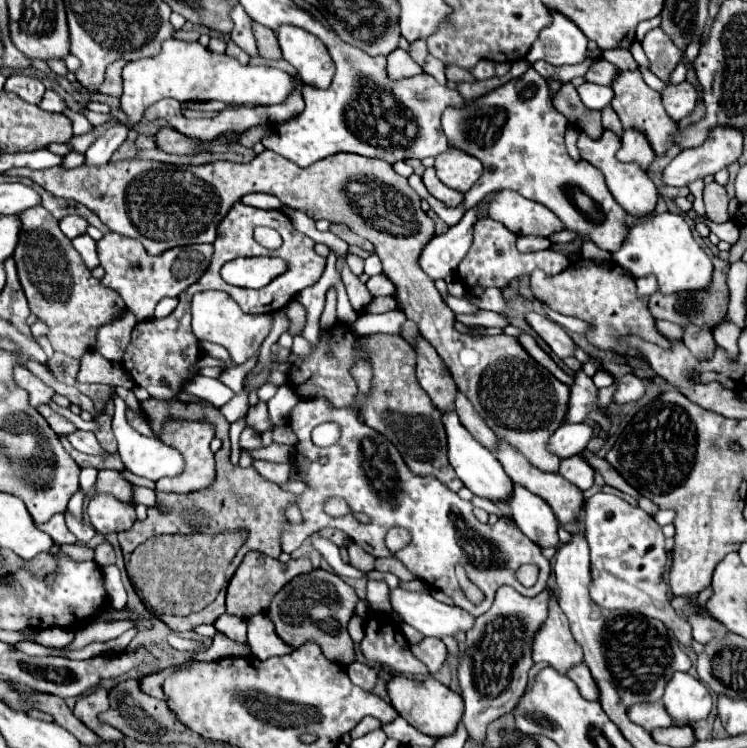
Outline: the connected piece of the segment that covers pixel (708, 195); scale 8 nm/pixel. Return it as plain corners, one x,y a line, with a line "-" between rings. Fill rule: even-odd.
717,183
705,185
703,201
705,201
707,217
709,217
713,223
725,223
725,219
729,219
729,217
727,217
729,197
727,197
725,187
721,187
721,185
717,185

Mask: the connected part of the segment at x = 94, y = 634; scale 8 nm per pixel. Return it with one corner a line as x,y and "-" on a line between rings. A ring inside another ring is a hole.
103,621
103,623
93,623
93,625
83,625
75,631
75,639
69,647
65,647
65,651
79,651
89,643
105,643
111,639
117,639
119,635
123,635
127,629
135,627
129,621

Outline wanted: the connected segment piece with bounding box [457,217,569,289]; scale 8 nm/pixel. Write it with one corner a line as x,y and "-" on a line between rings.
481,217
477,221
473,245
471,245
469,253
465,255
465,259
461,261
461,265
457,267
457,277
465,285
471,283
471,289
477,289
477,287
505,289
513,279
519,279
521,275
531,275
535,269
541,269
547,275
555,275
569,267
567,257
563,257
557,251
545,249
545,251
535,251
535,253
521,253
515,247
515,241
517,241
517,235
511,233
505,225
493,221
491,217

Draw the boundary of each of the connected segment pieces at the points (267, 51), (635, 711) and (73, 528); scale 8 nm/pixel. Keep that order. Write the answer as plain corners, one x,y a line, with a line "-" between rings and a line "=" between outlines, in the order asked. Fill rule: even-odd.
253,25
255,33
257,33
257,47
259,47
259,53
263,59
281,59
283,53
281,53
281,47
277,43
277,37
271,29
265,29
261,25
=
661,701
659,703
641,703
641,705
631,705
629,709
627,709
627,717
633,721
633,723
637,723
637,725
641,725
645,731
653,731
653,729
657,729
657,727
669,727
669,725
679,725
679,723
675,723
669,715
667,715
667,711
665,711
665,707
661,705
=
65,515
65,519
67,519
67,527
69,527
69,531
77,537
77,541
79,541
79,543
87,545
87,543
93,539
95,529
93,529
87,521
77,521
77,519
69,517
69,515

